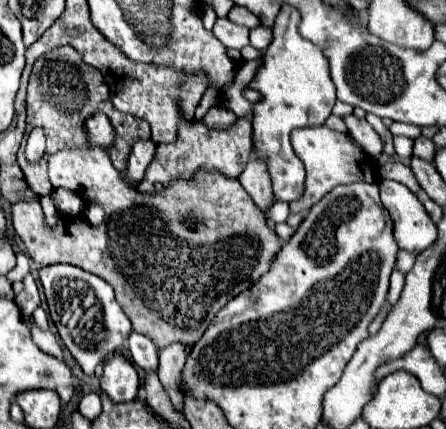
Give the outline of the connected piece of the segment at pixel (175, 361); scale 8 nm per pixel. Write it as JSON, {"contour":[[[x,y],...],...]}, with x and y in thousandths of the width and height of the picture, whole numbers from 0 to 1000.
{"contour":[[[383,800],[379,809],[365,809],[357,818],[354,879],[379,916],[388,944],[406,958],[410,953],[410,921],[401,911],[406,902],[406,855],[415,851],[415,828],[419,828],[419,804],[415,800]]]}

